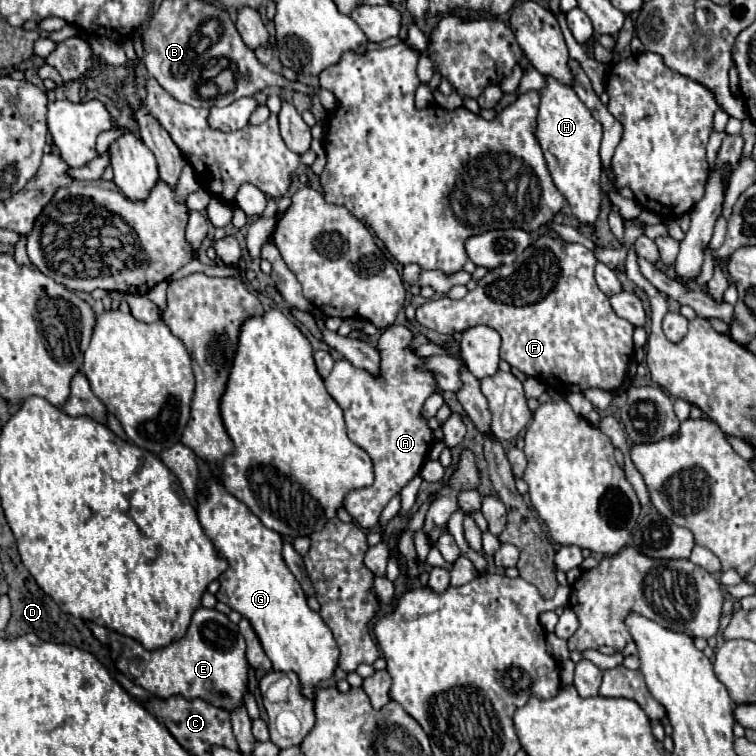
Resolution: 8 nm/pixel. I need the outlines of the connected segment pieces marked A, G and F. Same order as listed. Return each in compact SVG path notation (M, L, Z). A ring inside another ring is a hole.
M390 325L382 331L376 345L380 351L380 377L340 359L326 379L328 393L344 411L348 437L362 447L374 463L374 485L350 491L344 499L346 511L364 529L372 529L388 501L418 475L434 443L434 433L428 427L428 419L422 415L422 405L436 391L438 383L434 373L424 367L428 357L420 357L412 349L412 339L414 335L408 327Z
M220 483L202 485L202 493L198 503L200 525L214 543L218 557L228 561L228 569L218 579L220 591L216 593L216 599L252 623L272 661L272 669L282 673L294 671L300 679L300 693L306 699L314 699L318 683L334 675L340 649L322 617L308 607L300 583L284 565L280 535L266 529L260 519Z
M542 235L538 241L530 243L526 251L508 267L496 267L488 271L474 291L460 301L450 297L426 301L416 309L416 321L438 333L454 335L462 333L474 325L488 325L496 329L502 337L500 357L522 373L540 379L558 393L582 393L584 389L616 389L626 377L626 365L632 355L632 331L634 327L614 315L608 297L598 289L594 279L594 267L598 259L580 243L564 243Z

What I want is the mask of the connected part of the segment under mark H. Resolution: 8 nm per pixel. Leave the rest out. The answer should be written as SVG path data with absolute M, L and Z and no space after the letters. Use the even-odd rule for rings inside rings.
M548 77L546 89L540 91L540 113L538 113L536 137L544 151L554 185L568 201L574 217L584 225L596 223L602 201L606 197L606 191L600 185L602 165L598 155L600 141L602 141L602 125L592 117L592 113L578 99L572 87L566 87L556 79Z

